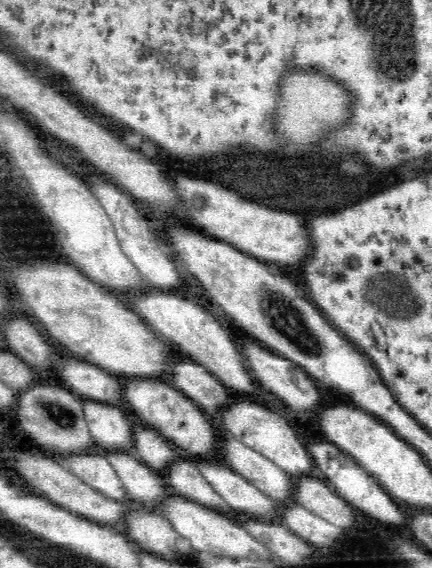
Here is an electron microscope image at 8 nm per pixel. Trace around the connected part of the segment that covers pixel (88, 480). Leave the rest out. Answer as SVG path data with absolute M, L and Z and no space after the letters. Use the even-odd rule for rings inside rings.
M74 454L64 458L64 467L74 473L88 486L95 488L100 494L114 500L126 498L126 489L119 479L114 467L102 454L100 456L90 456L90 454Z

